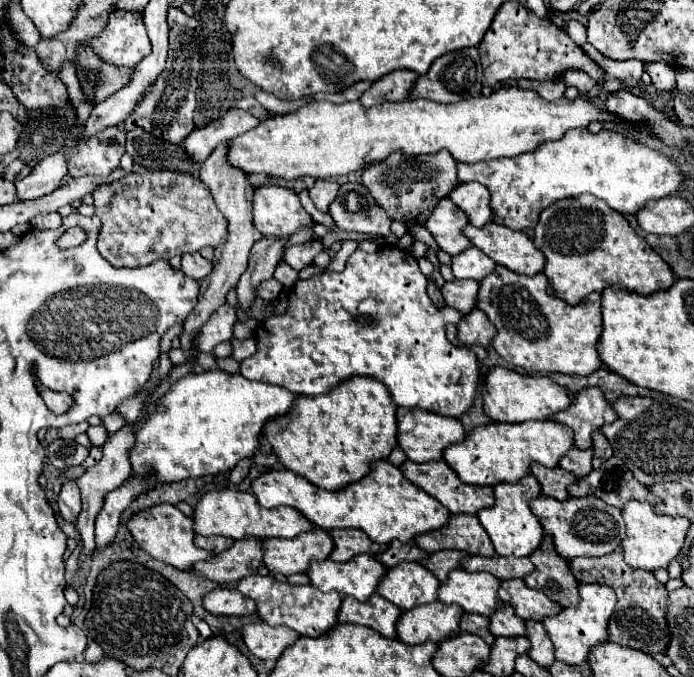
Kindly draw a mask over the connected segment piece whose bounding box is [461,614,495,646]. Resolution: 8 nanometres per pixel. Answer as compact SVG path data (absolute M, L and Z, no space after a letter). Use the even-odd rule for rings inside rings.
M463 614L461 616L461 630L481 636L489 646L495 644L495 636L489 632L489 618L477 614Z

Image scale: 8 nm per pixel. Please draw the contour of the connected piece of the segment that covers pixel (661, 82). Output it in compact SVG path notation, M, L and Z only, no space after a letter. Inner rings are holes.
M661 62L645 64L645 72L651 76L653 86L657 90L663 90L663 92L675 90L675 70L669 68L669 64L661 64Z

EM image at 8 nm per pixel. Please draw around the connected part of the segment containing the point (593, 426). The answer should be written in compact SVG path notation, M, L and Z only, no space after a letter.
M585 388L573 400L573 404L565 412L557 412L551 420L561 422L575 432L575 446L587 450L593 446L591 434L601 430L605 424L615 422L619 416L613 410L611 402L607 402L601 388Z

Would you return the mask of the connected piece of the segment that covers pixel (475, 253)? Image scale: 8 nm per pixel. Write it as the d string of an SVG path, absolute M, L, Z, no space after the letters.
M471 246L459 256L453 256L451 268L457 278L473 278L481 282L485 276L489 276L497 268L497 264L483 250Z

